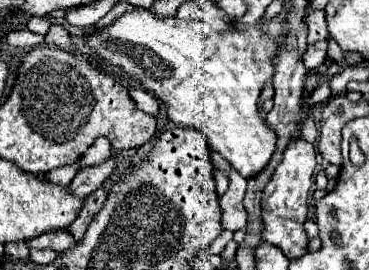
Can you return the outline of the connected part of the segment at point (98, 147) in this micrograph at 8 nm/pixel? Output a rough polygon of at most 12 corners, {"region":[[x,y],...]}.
{"region":[[98,139],[78,163],[78,169],[94,167],[110,159],[108,139]]}

